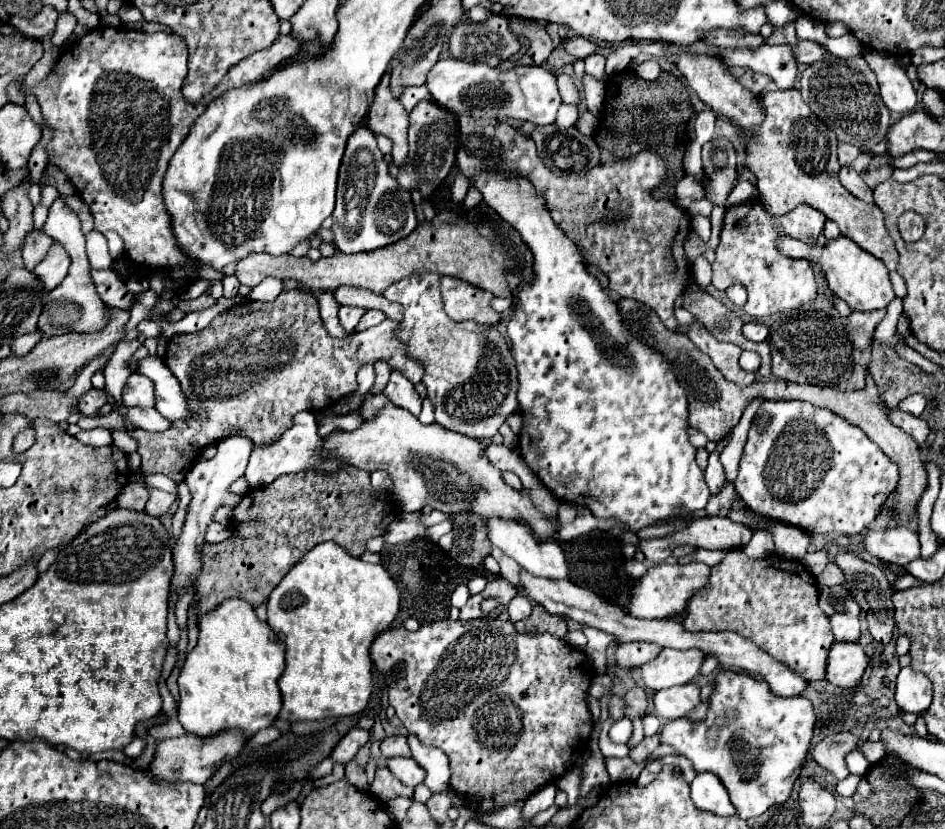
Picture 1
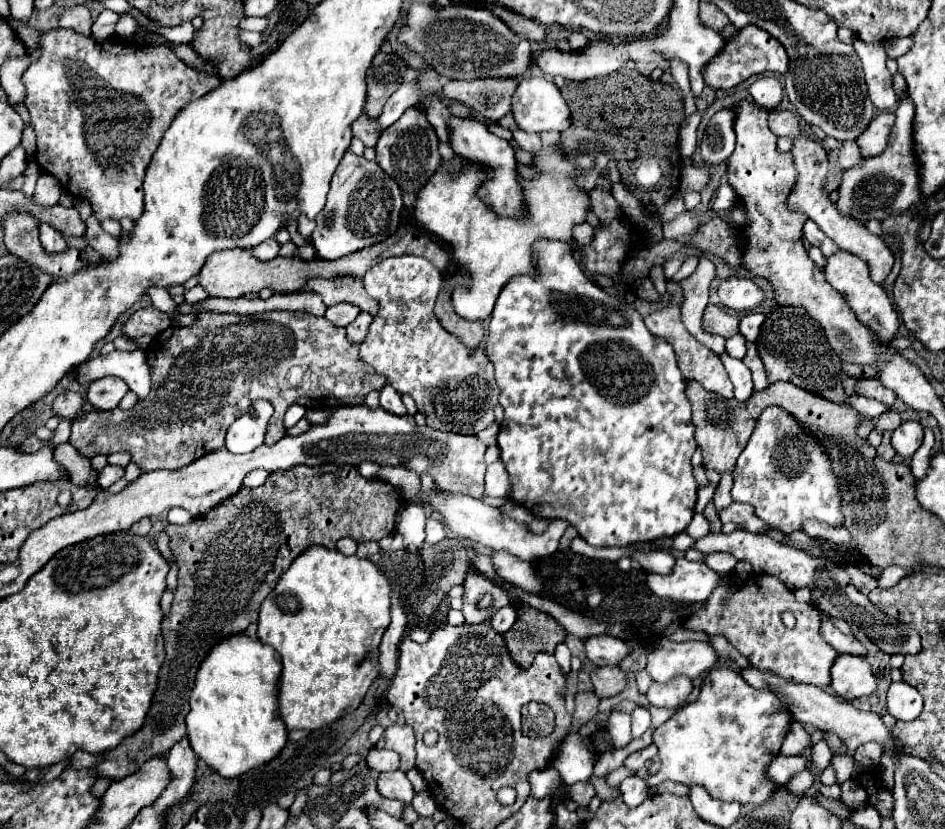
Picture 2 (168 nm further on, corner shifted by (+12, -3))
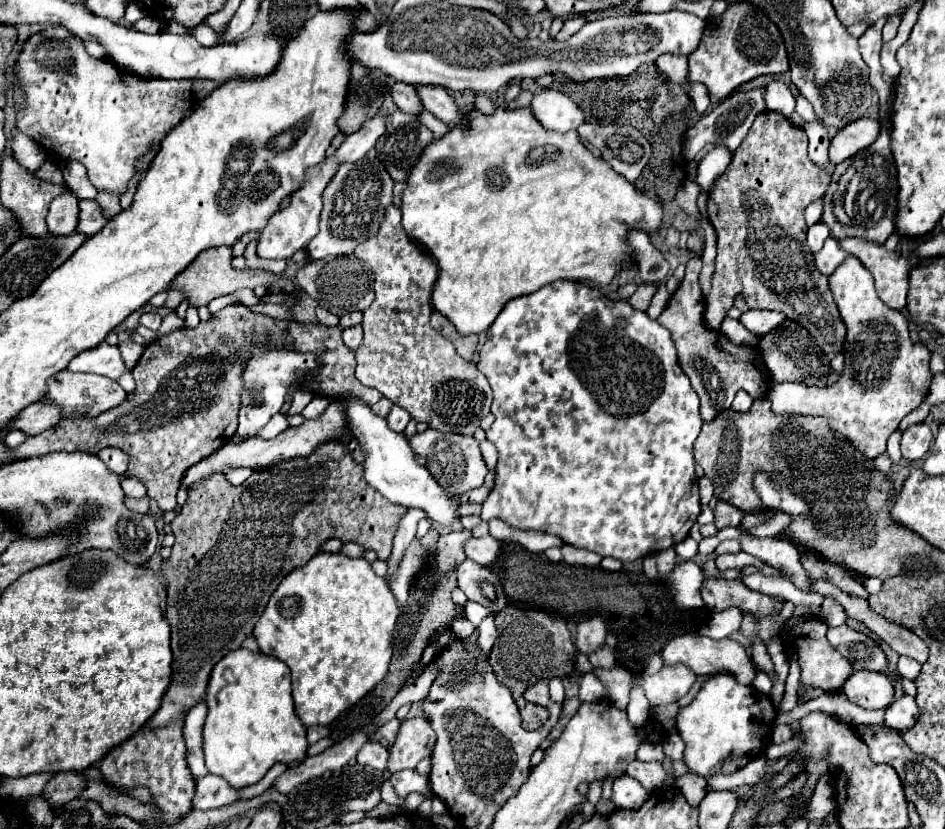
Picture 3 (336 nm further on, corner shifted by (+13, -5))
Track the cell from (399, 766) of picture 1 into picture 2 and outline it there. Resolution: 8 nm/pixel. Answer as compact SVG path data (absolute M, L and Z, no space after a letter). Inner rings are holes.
M371 748L367 758L367 766L377 770L377 772L389 772L389 770L399 770L399 756L393 750L383 750L383 748Z

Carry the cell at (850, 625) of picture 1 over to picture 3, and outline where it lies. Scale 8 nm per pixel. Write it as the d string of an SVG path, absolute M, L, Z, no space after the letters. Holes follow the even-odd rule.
M846 624L830 628L826 638L844 658L852 662L856 670L874 670L874 672L886 670L886 658L884 652L878 648L878 644L872 642L868 636L848 628Z

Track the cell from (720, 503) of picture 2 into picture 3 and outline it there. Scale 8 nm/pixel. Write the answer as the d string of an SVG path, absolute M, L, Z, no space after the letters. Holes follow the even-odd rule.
M718 502L714 508L714 524L718 530L728 528L728 526L738 526L742 514L744 512L736 510L736 506L732 506L730 502Z

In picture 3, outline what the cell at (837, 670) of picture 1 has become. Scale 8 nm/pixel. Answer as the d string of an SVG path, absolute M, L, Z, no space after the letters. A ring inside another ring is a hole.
M854 670L852 678L844 682L842 692L846 698L862 708L888 708L894 696L892 682L886 674L872 670Z

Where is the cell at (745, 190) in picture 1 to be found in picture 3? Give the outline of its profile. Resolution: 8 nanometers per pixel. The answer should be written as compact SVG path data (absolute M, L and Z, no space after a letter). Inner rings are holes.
M716 146L712 148L698 164L696 164L696 170L694 170L694 178L688 178L692 180L702 192L710 192L712 186L716 184L716 180L724 174L726 166L730 164L730 158L732 158L732 152L726 148L726 146Z

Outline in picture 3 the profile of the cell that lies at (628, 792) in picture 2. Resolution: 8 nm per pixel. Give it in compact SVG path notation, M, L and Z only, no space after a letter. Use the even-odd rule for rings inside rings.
M622 776L614 782L614 794L612 794L612 802L616 808L630 808L636 810L640 808L644 802L648 800L648 790L644 790L644 786L640 786L640 782L636 782L630 776Z

